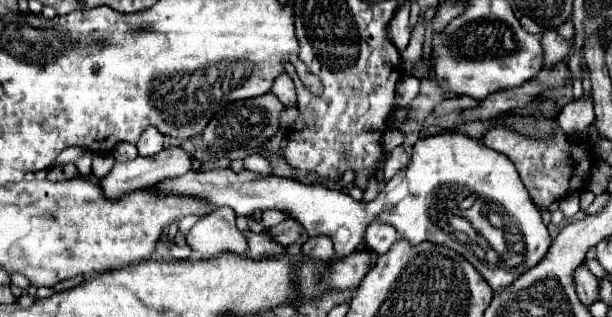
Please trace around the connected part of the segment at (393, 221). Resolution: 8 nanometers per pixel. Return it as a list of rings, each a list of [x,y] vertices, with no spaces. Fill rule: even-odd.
[[[443,132],[433,138],[419,140],[413,146],[411,162],[407,168],[397,172],[381,190],[381,194],[373,202],[365,200],[355,200],[349,194],[341,190],[329,190],[319,184],[303,184],[299,180],[289,180],[289,178],[277,178],[277,176],[265,176],[257,172],[243,170],[235,174],[229,168],[215,168],[207,172],[187,172],[179,178],[159,182],[155,186],[163,194],[181,194],[181,196],[199,196],[199,198],[209,198],[213,206],[229,206],[237,212],[237,216],[251,216],[257,210],[271,210],[277,208],[285,214],[291,214],[295,220],[299,220],[309,236],[327,236],[333,242],[335,254],[337,256],[349,256],[357,248],[361,248],[361,242],[365,238],[365,230],[369,222],[383,222],[391,224],[401,238],[405,238],[409,244],[417,246],[421,242],[433,242],[447,246],[455,252],[461,252],[465,260],[469,260],[475,270],[487,280],[487,284],[493,290],[511,286],[525,270],[531,270],[545,258],[551,236],[547,226],[541,220],[539,208],[531,202],[529,192],[525,190],[521,178],[517,178],[517,168],[509,158],[503,154],[497,154],[495,150],[489,150],[483,146],[479,140],[473,140],[465,134],[459,132]],[[445,186],[445,188],[467,188],[471,194],[477,194],[493,204],[497,204],[509,220],[513,220],[513,226],[521,230],[523,240],[525,240],[525,260],[523,264],[515,268],[487,268],[485,264],[479,262],[479,258],[473,252],[465,252],[465,246],[459,248],[459,242],[453,240],[451,234],[445,233],[439,226],[435,226],[431,220],[431,202],[435,200],[435,192]]]

